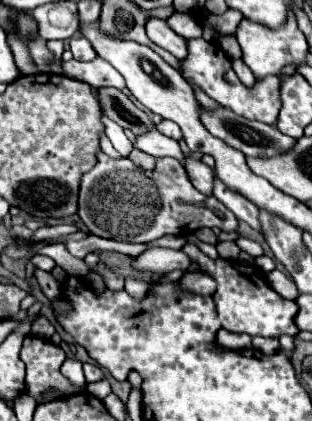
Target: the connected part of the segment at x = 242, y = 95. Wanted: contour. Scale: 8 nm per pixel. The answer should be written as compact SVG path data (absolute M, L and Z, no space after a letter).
M192 38L192 40L186 40L186 46L188 46L188 56L184 60L180 60L178 72L190 84L198 86L212 100L230 108L238 116L244 116L248 120L260 120L260 122L266 122L266 124L276 124L276 118L278 118L278 112L280 112L280 98L278 98L280 82L278 82L276 76L268 76L266 80L256 82L254 90L248 90L238 80L234 80L234 82L226 80L226 74L232 72L232 64L230 64L230 58L220 50L218 44L208 42L204 38Z

